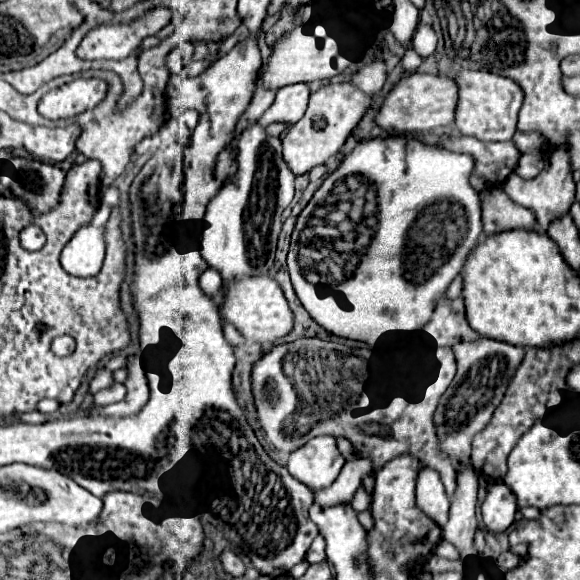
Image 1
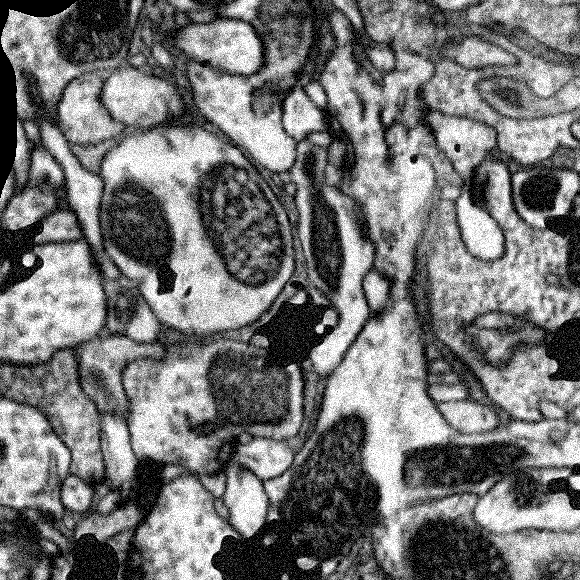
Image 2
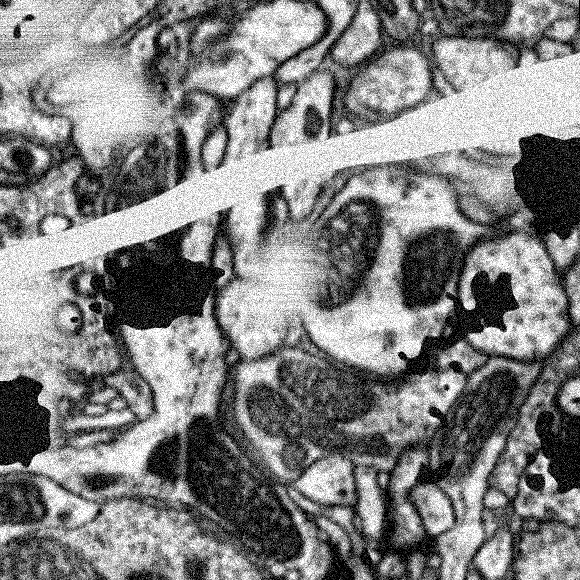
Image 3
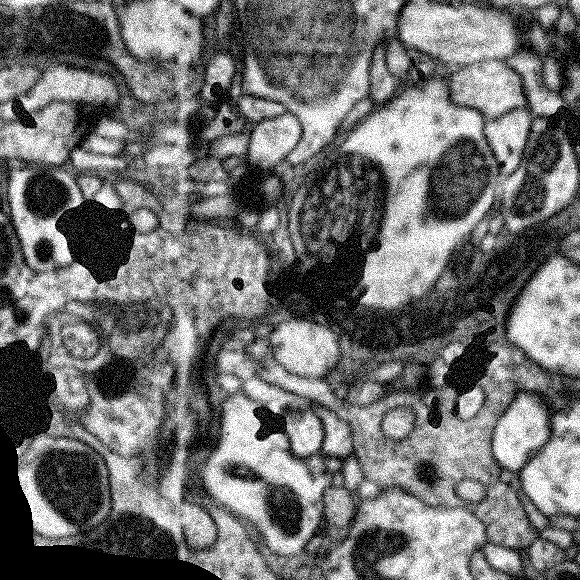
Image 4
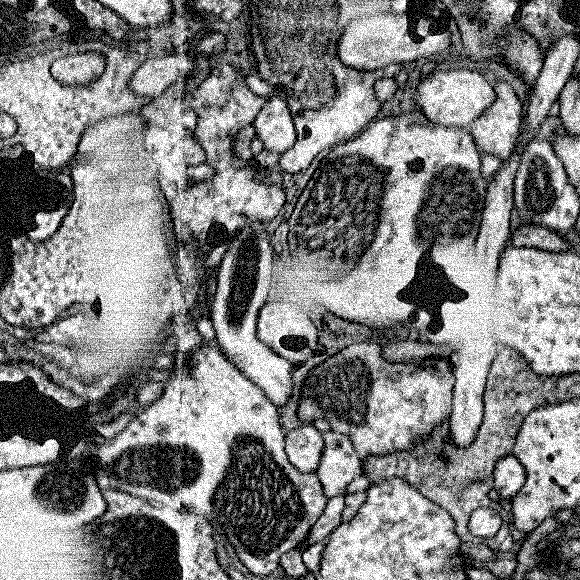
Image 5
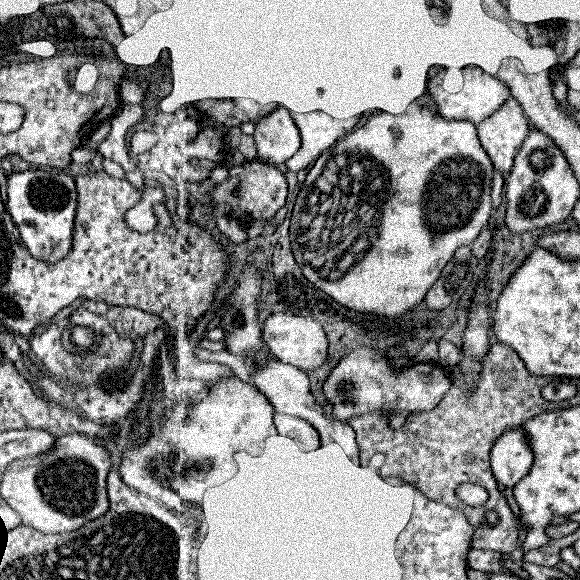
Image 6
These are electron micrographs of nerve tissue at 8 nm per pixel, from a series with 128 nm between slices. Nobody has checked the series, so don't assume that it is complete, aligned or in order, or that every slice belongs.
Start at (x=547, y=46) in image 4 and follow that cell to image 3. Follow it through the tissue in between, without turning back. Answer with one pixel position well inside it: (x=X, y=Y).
(x=226, y=56)

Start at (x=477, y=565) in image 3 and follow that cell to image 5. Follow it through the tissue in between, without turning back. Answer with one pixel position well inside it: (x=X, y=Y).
(x=510, y=477)

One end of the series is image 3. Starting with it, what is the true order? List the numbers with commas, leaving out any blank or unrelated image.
3, 1, 2, 5, 6, 4

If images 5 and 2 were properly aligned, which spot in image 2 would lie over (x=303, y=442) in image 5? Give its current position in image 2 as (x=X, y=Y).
(x=276, y=442)

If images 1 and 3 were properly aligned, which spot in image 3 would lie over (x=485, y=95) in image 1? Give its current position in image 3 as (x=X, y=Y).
(x=475, y=64)

